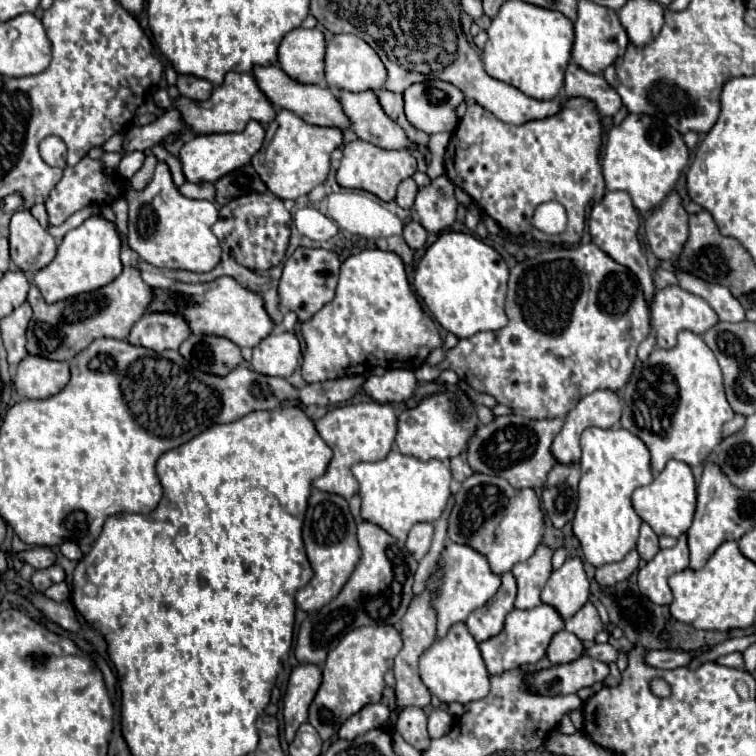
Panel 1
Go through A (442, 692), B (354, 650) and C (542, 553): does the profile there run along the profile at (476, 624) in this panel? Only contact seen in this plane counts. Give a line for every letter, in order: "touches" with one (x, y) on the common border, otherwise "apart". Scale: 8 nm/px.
A: touches (470, 633)
B: apart
C: touches (516, 588)

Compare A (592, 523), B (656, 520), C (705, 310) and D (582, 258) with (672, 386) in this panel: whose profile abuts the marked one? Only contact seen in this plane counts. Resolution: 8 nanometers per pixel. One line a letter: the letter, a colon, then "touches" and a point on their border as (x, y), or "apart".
A: touches (643, 444)
B: touches (674, 459)
C: touches (677, 337)
D: touches (629, 375)

